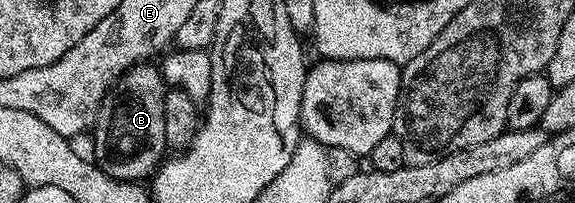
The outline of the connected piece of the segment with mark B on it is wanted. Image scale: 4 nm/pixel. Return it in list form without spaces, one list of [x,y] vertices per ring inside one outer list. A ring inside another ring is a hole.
[[[143,63],[134,65],[123,73],[106,92],[92,126],[92,157],[112,179],[142,183],[153,178],[154,170],[162,164],[168,149],[164,135],[164,95],[167,88],[166,82],[162,79],[161,68],[154,63]]]

